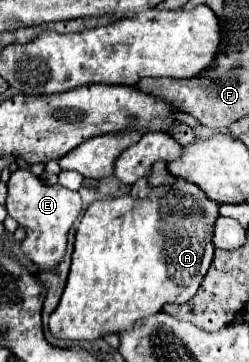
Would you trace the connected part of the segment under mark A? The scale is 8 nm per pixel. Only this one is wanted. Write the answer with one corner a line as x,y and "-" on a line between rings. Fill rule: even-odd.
177,179
175,185
161,185
151,191
143,201
135,201
129,195
93,201
75,233
75,251
71,261
69,279
57,309
49,317
49,331
57,339
99,339
109,333
131,331
137,321
147,319
163,309
167,303
187,303
199,289
211,261
213,243
211,227
219,215
219,205
211,203
199,187

